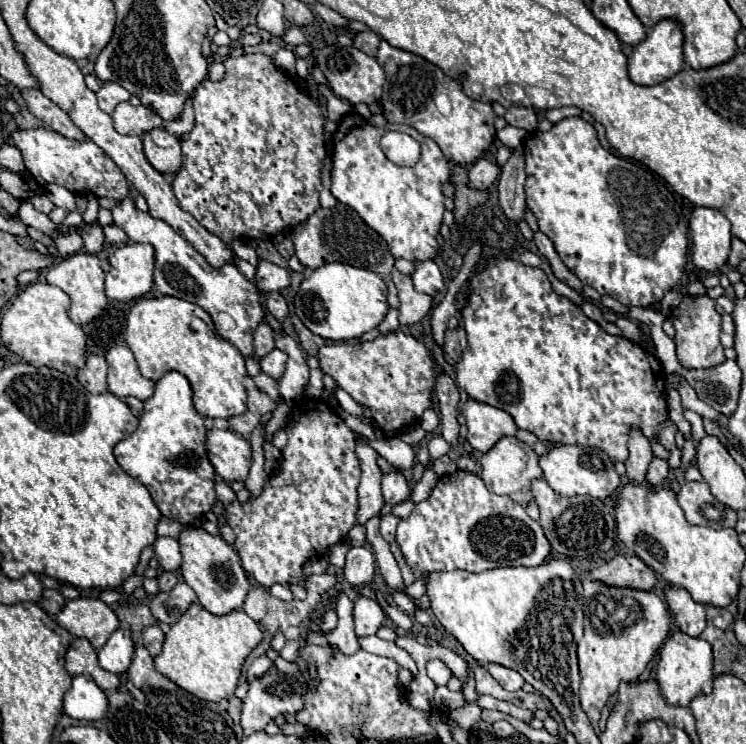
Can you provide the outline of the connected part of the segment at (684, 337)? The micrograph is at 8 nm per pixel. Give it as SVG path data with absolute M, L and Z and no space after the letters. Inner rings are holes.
M684 295L680 305L672 311L670 321L676 329L672 337L676 343L676 355L682 367L686 369L702 369L702 367L716 367L726 361L724 347L720 343L720 313L716 311L716 301L708 295L692 297Z

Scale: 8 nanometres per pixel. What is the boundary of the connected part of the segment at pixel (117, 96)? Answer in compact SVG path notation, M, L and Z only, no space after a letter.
M114 81L104 83L104 85L98 89L96 95L98 95L98 105L100 105L100 109L106 111L106 113L112 113L112 109L114 109L118 103L130 99L130 93L128 93L124 87L120 87L118 83L114 83Z

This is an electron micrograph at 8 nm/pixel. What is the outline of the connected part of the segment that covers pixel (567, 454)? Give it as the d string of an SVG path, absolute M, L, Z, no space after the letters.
M554 445L546 455L540 457L540 467L544 471L544 481L564 497L582 493L596 499L606 499L620 487L620 475L616 473L612 459L598 447Z

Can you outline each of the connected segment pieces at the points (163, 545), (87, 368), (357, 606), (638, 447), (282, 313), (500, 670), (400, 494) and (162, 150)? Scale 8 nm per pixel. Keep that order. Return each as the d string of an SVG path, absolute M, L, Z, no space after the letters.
M158 537L154 543L156 559L164 571L176 571L182 565L182 553L176 537Z
M88 355L86 365L78 371L78 381L90 391L90 393L106 393L108 383L106 383L106 371L108 363L100 355Z
M360 597L354 603L354 633L358 637L376 635L376 631L384 619L386 619L386 615L374 599Z
M640 429L630 431L630 441L628 441L628 459L626 459L626 473L632 481L642 483L648 471L648 465L652 461L652 449L648 437Z
M268 293L268 309L278 321L284 321L290 315L288 303L280 293Z
M488 663L486 669L488 669L488 673L490 673L504 689L508 689L508 691L518 691L518 689L522 689L522 685L524 685L522 675L520 675L518 671L514 671L514 669L508 669L508 667L498 665L498 663Z
M390 471L382 475L382 495L388 505L398 505L410 497L410 489L402 471Z
M152 129L142 135L144 155L148 163L160 173L178 173L182 167L180 141L166 129Z

